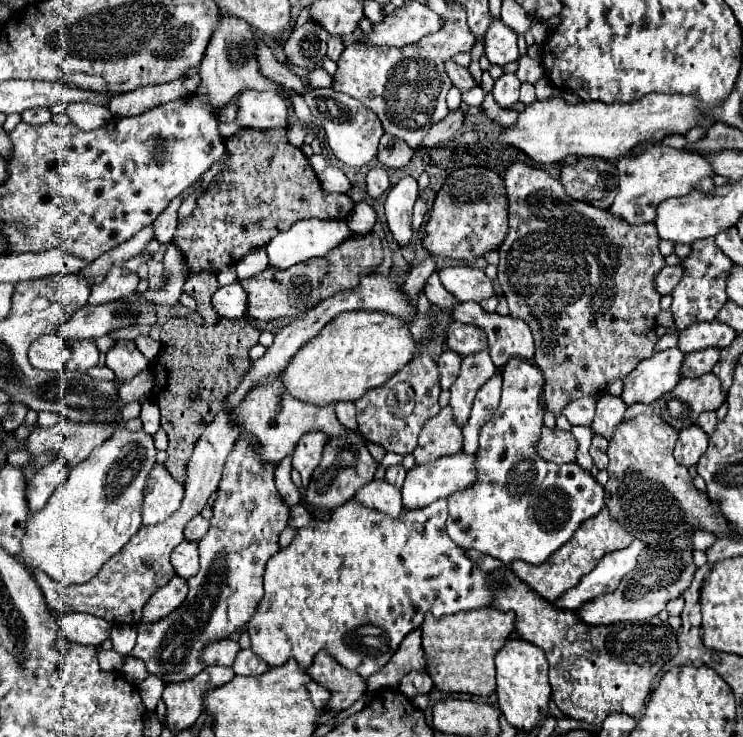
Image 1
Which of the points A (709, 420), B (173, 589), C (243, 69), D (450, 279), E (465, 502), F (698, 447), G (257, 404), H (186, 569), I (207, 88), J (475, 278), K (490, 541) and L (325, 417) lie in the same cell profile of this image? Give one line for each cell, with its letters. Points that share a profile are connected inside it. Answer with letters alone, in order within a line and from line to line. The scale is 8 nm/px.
A
B
C I
D J
E K
F
G L
H

